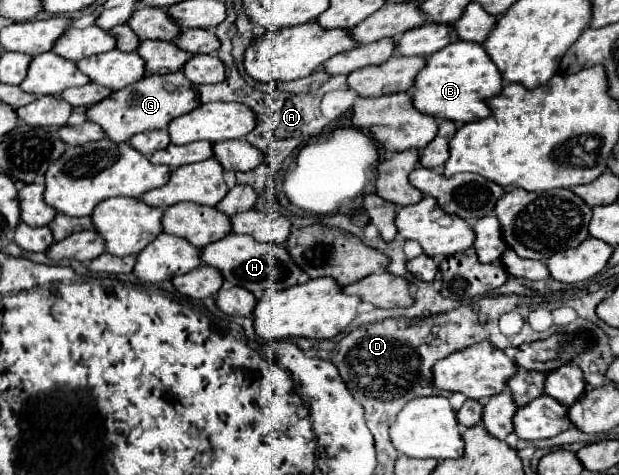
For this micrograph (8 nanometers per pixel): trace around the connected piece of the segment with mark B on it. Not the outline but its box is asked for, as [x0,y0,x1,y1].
[412,40,502,124]

